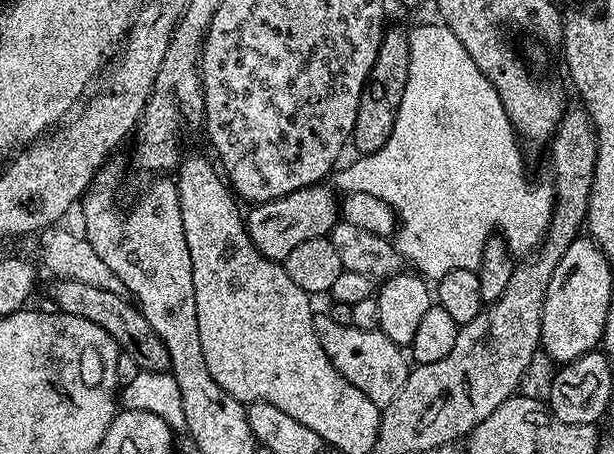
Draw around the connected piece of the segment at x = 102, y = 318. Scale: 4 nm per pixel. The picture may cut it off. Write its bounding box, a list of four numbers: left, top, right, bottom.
[55,280,171,371]

